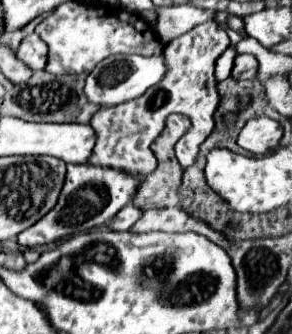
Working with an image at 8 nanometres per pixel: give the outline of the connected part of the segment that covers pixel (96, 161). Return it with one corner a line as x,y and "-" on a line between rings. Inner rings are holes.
205,22
189,32
171,40
165,50
163,58
167,60
167,76
157,86
151,86
141,98
131,102
123,102
111,108
101,108
93,118
91,126
95,128
97,142
87,160
93,166
107,166
131,176
147,176
147,172
155,170
155,156
149,150
151,142
163,130
165,118
173,112
185,114
191,118
191,132
187,134
187,146
177,146
177,162
185,170
191,166
199,154
201,142
213,130
213,112
219,104
217,94
217,80
213,76
215,60
229,48
229,36
217,22

